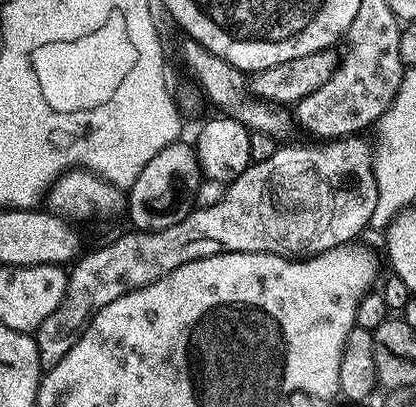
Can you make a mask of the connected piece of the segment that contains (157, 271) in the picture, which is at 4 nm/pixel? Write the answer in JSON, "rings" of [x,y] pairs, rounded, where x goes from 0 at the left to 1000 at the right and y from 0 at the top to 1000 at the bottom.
{"rings":[[[856,329],[769,354],[738,349],[748,354],[719,354],[712,364],[663,361],[656,388],[603,400],[589,428],[555,445],[522,506],[469,511],[433,550],[418,550],[387,570],[305,565],[298,580],[281,582],[269,600],[212,629],[197,627],[168,661],[161,720],[147,752],[137,752],[137,762],[127,762],[127,771],[118,771],[118,781],[108,781],[108,791],[99,791],[79,821],[94,862],[96,907],[137,899],[137,889],[147,889],[147,880],[175,860],[236,757],[262,752],[267,742],[281,742],[281,732],[377,693],[450,644],[502,634],[524,619],[635,619],[692,634],[740,634],[786,619],[793,609],[841,602],[851,592],[844,587],[868,577],[873,558],[880,563],[889,553],[897,506],[906,506],[901,386],[894,356],[882,356],[873,339]]]}

